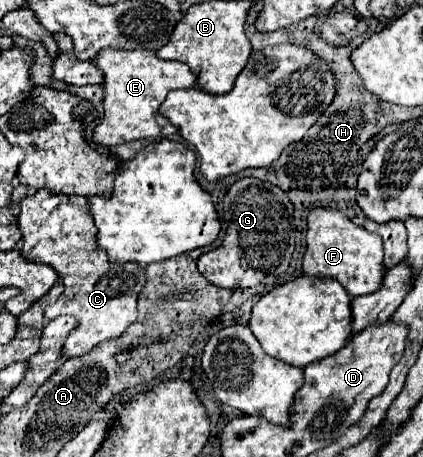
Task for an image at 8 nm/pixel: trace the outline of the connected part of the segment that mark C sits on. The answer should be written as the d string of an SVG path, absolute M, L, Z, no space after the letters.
M39 190L19 204L17 226L23 234L21 256L51 266L65 284L63 296L45 308L45 318L73 316L77 326L69 334L63 356L83 356L103 340L117 338L137 318L137 296L145 284L145 272L137 264L111 264L105 252L95 248L95 224L83 196L65 196Z

